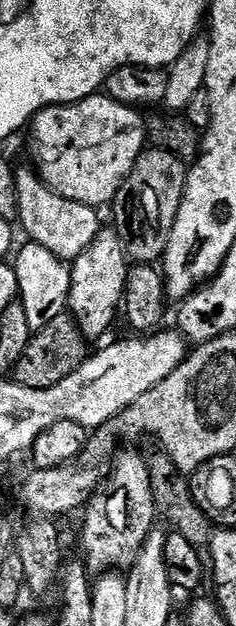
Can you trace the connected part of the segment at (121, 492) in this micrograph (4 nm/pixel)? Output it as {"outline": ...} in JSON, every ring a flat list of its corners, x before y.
{"outline":[[120,451,111,466,111,476,86,504,86,512,87,517,83,520,83,548,87,551,87,571,92,577,98,578,106,572,131,569,151,529,157,524,157,509,146,459,135,452]]}

